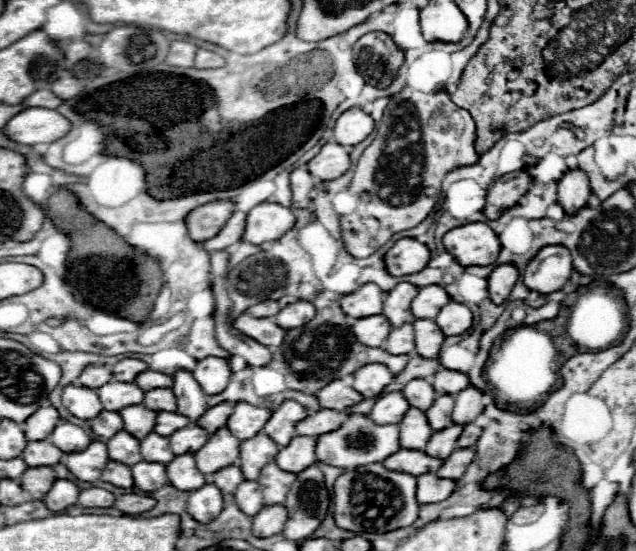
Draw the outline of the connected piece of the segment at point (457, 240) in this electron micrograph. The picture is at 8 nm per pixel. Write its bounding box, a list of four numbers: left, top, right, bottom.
[444,223,500,265]

